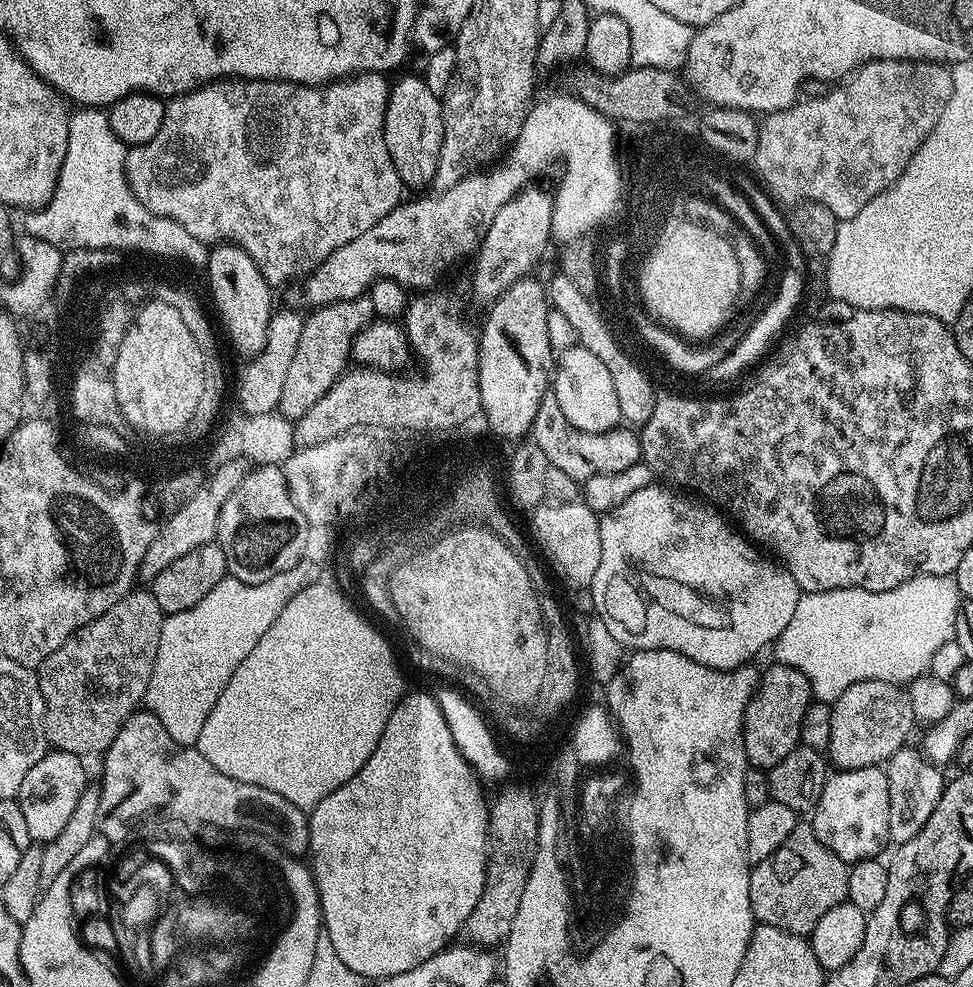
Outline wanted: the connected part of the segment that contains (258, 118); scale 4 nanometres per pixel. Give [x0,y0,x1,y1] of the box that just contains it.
[124,72,406,286]

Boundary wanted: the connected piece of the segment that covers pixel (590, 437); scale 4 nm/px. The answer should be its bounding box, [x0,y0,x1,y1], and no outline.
[530,390,642,482]

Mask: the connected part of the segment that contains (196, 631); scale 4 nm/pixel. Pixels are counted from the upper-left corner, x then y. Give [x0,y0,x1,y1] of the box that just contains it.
[144,547,324,748]

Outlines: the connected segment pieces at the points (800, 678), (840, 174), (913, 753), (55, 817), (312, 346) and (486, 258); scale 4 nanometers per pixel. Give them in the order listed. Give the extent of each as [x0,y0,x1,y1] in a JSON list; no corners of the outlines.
[[744,662,814,769],[754,60,952,221],[883,746,946,846],[18,751,89,846],[278,294,375,422],[472,186,552,306]]

